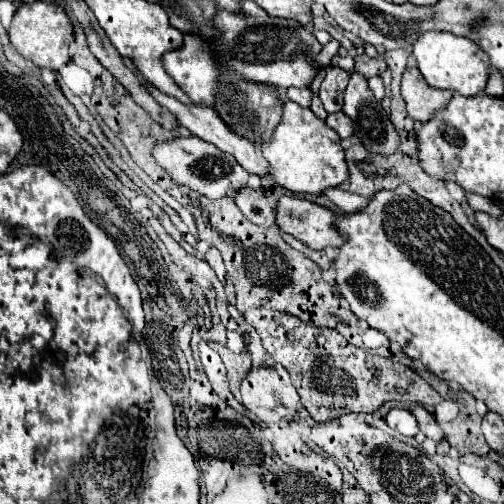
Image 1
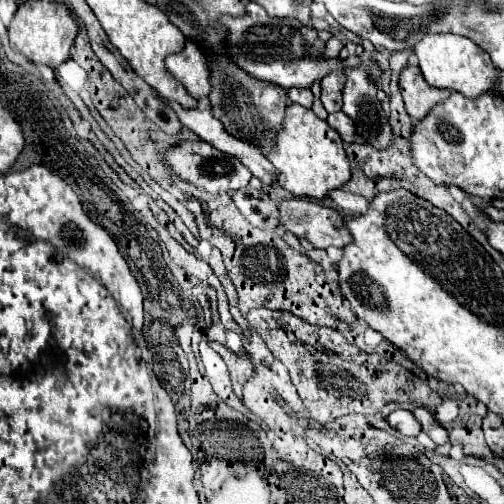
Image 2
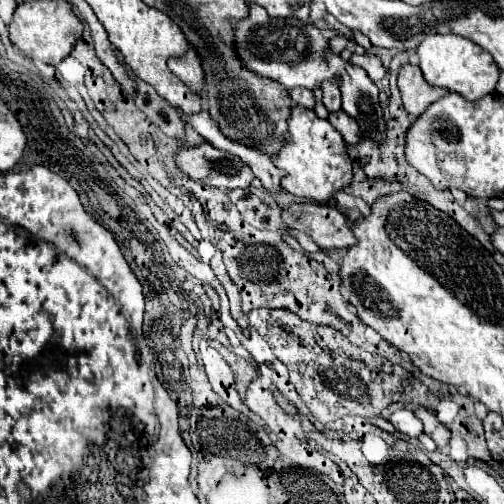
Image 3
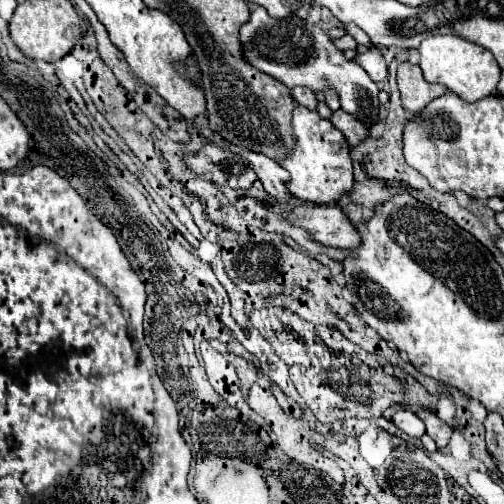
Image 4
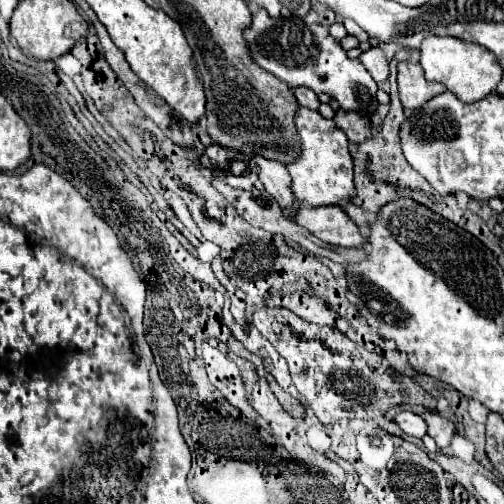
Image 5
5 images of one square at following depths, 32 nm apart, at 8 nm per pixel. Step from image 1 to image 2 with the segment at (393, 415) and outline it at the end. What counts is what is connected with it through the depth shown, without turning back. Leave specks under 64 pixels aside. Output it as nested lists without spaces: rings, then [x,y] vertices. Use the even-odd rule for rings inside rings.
[[[394,410],[386,420],[394,430],[398,430],[404,436],[418,436],[422,430],[420,422],[414,418],[410,410]]]

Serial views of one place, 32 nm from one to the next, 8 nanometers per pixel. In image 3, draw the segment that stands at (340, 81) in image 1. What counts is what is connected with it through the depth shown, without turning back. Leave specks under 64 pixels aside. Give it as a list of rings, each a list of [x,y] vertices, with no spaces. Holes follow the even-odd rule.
[[[328,80],[328,84],[322,84],[322,92],[324,92],[324,106],[330,110],[330,112],[338,112],[342,106],[340,106],[340,90],[336,88],[336,82],[334,80]]]

